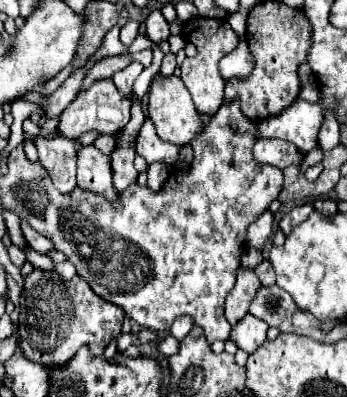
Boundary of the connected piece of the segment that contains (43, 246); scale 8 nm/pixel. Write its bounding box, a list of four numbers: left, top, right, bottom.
[20,220,54,254]

